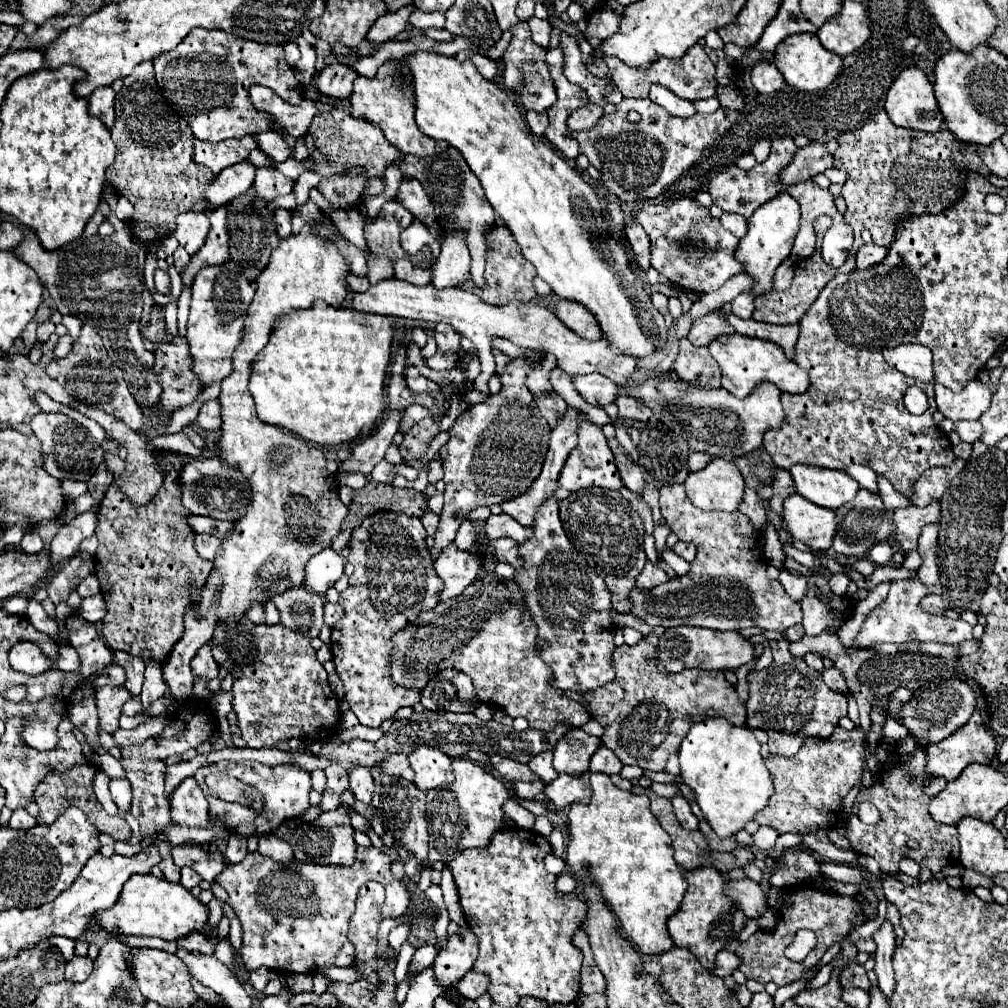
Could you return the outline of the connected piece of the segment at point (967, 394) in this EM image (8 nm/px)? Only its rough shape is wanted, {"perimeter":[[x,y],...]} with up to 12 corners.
{"perimeter":[[970,381],[960,393],[934,383],[938,411],[950,421],[978,419],[990,389]]}

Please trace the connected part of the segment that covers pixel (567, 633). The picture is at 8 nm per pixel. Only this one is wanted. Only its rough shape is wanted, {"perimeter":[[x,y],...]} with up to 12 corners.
{"perimeter":[[550,495],[514,581],[550,685],[616,677],[612,593]]}

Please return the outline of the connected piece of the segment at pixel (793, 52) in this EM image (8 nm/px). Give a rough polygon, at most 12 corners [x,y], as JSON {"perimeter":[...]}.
{"perimeter":[[814,33],[788,35],[774,55],[786,83],[822,91],[840,73],[840,55]]}

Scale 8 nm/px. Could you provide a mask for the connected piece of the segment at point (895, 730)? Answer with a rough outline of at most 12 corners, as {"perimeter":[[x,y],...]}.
{"perimeter":[[887,717],[890,729],[883,729],[882,736],[899,741],[909,735],[909,730]]}

